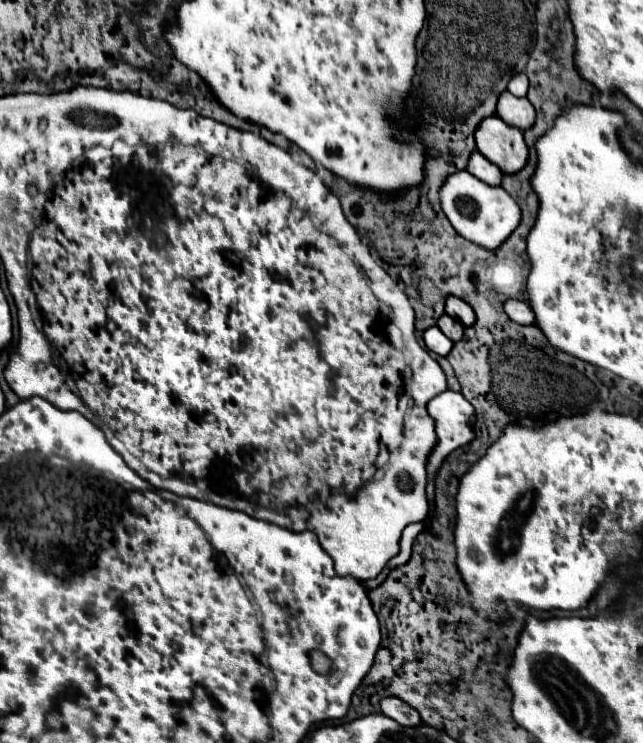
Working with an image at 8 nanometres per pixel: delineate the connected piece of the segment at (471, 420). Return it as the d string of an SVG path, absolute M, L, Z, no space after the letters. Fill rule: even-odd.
M445 389L439 395L435 395L427 403L429 415L435 419L435 431L439 437L439 443L435 451L429 457L427 473L429 473L429 485L427 485L427 495L429 501L433 503L433 479L435 471L439 469L441 461L455 451L461 445L467 445L473 441L473 425L475 425L475 409L473 405L457 391Z

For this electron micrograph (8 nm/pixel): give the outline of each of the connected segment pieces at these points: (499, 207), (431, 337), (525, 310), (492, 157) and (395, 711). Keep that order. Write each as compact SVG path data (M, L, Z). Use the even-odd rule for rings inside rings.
M467 171L453 173L453 177L445 181L441 187L441 207L461 237L485 249L497 249L521 221L519 205L503 187L491 187Z
M429 327L429 329L423 333L423 341L425 341L425 345L427 345L433 353L437 353L437 355L441 355L441 357L445 357L445 355L451 351L451 347L453 347L453 341L451 341L449 337L445 337L439 327Z
M509 299L505 303L505 311L507 315L519 323L519 325L529 325L529 323L535 323L535 315L533 315L533 309L531 305L527 305L525 301L517 301L517 299Z
M497 115L485 117L475 131L477 149L503 173L517 173L525 167L529 149L523 131L507 125Z
M385 697L385 699L381 699L381 711L383 711L383 715L387 715L387 717L391 717L397 723L407 725L407 727L413 727L413 725L421 723L419 713L415 709L411 709L411 705L401 701L399 697Z

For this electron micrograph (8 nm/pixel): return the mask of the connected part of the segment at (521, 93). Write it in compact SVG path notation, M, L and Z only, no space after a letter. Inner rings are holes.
M517 73L513 75L513 79L509 81L509 87L507 87L515 97L525 97L527 95L527 89L529 89L529 81L527 81L527 75L523 73Z

